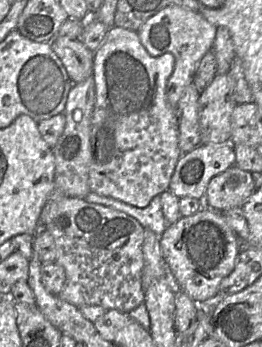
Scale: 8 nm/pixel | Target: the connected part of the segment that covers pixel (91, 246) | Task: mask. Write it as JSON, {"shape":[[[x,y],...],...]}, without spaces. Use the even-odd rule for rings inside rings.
{"shape":[[[63,197],[47,201],[40,214],[40,222],[53,237],[57,253],[55,262],[65,270],[66,280],[58,294],[59,298],[78,308],[97,305],[106,310],[116,309],[125,313],[131,312],[144,302],[142,244],[145,228],[135,218],[104,205],[86,202],[84,199]]]}

